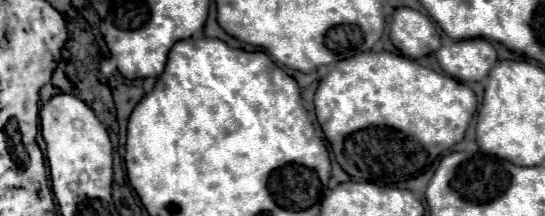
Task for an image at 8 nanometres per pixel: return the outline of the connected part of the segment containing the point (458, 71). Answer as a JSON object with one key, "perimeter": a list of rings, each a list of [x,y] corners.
{"perimeter":[[[473,38],[441,46],[435,52],[435,58],[449,76],[461,82],[479,82],[497,62],[497,52],[485,38]]]}

